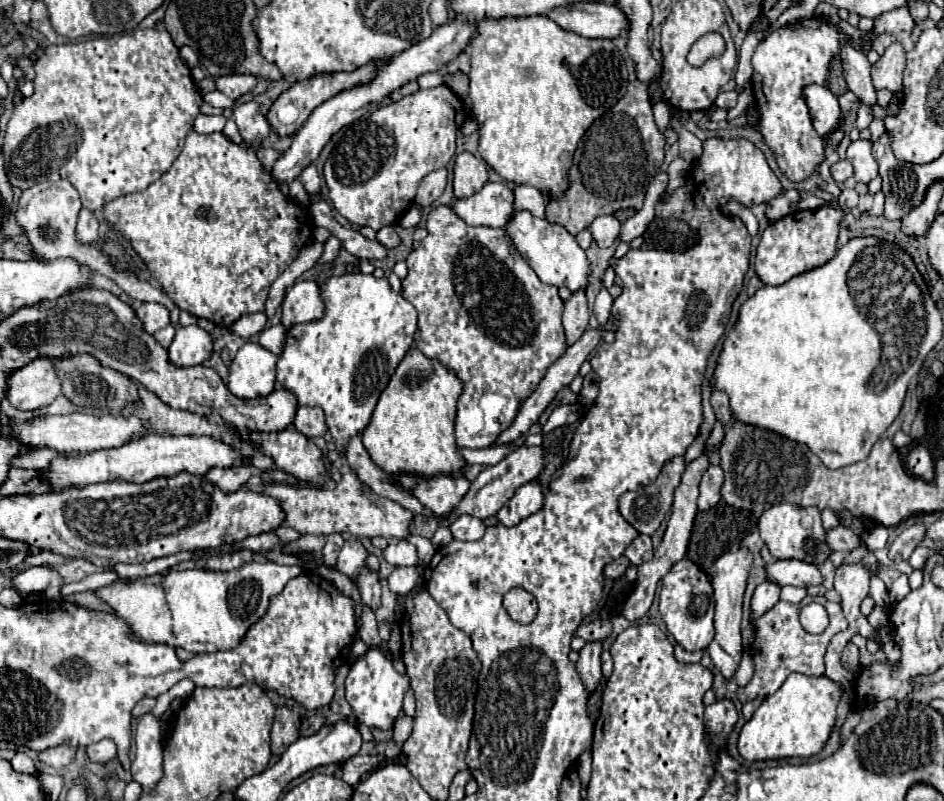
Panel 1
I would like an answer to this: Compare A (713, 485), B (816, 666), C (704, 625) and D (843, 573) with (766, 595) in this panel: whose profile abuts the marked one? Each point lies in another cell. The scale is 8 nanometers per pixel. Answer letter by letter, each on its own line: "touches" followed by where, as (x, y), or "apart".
A: apart
B: touches (766, 611)
C: apart
D: apart

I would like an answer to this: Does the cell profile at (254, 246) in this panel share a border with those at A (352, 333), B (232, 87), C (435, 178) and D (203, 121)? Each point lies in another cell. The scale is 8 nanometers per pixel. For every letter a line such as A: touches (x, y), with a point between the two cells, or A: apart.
A: apart
B: apart
C: apart
D: touches (206, 133)

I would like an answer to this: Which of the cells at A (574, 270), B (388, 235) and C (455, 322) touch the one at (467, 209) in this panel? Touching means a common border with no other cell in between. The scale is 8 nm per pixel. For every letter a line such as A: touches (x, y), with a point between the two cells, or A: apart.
A: touches (509, 219)
B: apart
C: touches (472, 225)

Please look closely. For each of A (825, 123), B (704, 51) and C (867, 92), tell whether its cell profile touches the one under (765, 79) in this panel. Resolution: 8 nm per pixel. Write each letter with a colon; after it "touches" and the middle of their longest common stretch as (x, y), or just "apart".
A: touches (807, 106)
B: apart
C: touches (851, 45)

